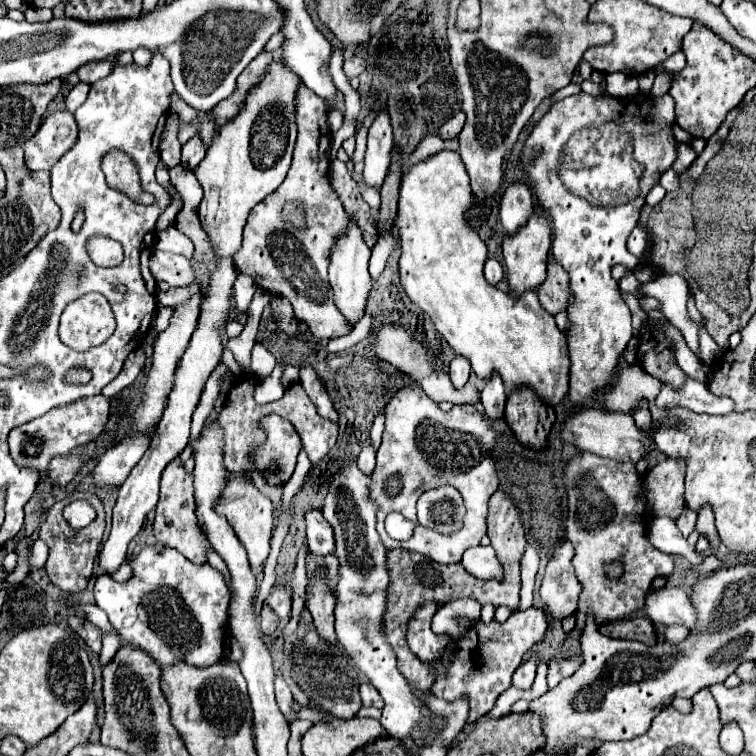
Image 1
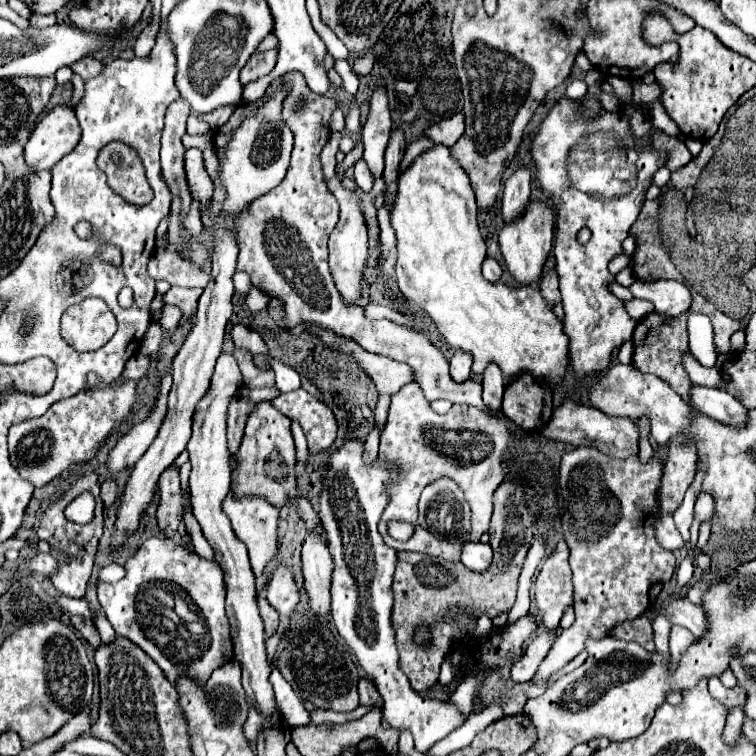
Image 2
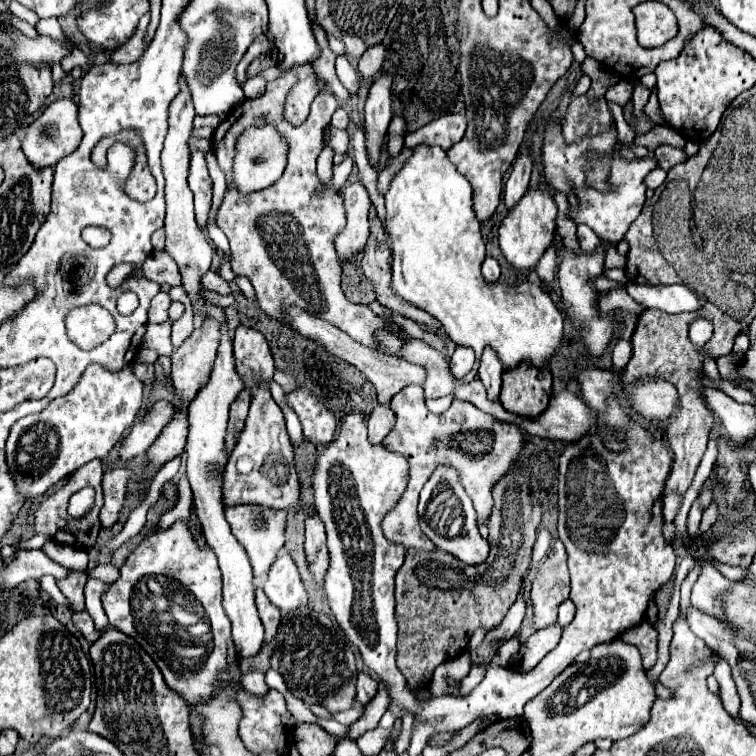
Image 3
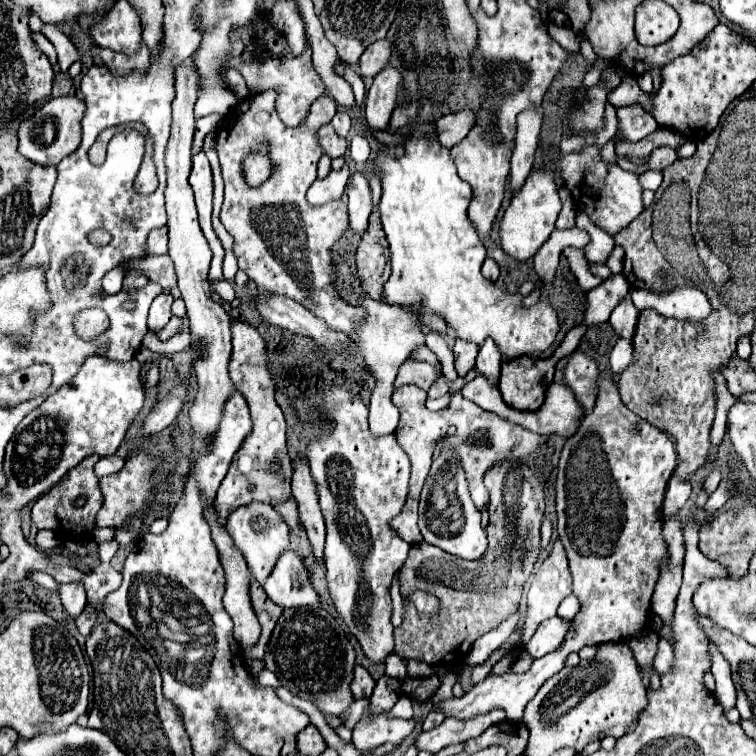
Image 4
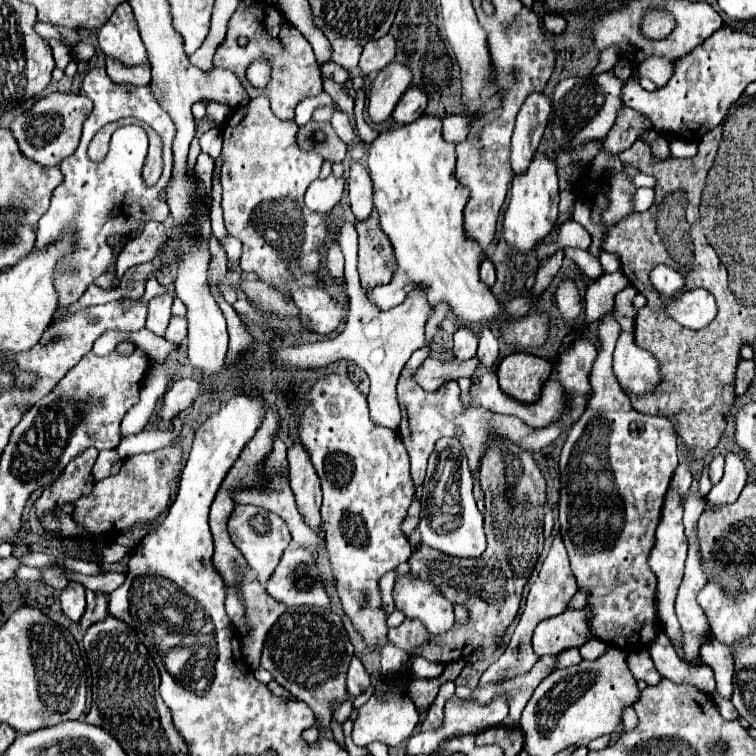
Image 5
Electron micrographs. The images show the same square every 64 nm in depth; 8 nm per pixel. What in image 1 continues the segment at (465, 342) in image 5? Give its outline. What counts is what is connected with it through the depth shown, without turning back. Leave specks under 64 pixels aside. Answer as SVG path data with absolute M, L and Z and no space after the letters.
M456 356L450 364L450 380L452 380L454 388L462 388L468 382L468 376L470 376L468 360L462 356Z

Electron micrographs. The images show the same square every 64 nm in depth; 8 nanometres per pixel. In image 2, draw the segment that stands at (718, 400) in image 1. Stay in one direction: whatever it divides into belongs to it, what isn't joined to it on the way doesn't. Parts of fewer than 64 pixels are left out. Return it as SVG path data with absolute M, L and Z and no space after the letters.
M692 386L690 388L690 398L688 404L706 414L712 416L732 428L738 428L740 424L746 422L746 408L730 394L718 388L706 388L706 386Z

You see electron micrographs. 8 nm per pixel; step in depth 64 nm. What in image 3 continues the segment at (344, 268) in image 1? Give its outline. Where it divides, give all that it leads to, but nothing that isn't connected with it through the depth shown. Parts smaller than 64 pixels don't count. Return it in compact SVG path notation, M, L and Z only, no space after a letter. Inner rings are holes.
M325 146L317 159L317 175L325 185L330 185L333 175L333 150ZM348 182L338 194L344 198L346 208L346 226L340 236L334 240L338 252L338 262L348 264L358 258L368 240L368 210L370 198L366 188L360 182Z

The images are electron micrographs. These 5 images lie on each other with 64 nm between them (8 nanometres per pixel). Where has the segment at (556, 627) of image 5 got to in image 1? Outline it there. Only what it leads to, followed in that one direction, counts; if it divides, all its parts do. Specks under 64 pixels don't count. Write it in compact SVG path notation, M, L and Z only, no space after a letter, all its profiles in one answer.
M532 658L530 662L524 662L518 666L518 670L514 672L514 680L512 680L512 686L520 688L520 690L530 690L532 684L534 684L534 674L536 674L536 666L538 666L538 660Z

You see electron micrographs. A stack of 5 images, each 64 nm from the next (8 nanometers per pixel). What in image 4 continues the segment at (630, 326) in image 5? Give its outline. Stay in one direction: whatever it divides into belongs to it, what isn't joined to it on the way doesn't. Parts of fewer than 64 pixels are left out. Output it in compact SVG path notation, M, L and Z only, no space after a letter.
M626 296L612 312L608 324L612 326L614 334L620 336L620 338L626 338L630 340L634 336L634 326L636 326L636 316L638 316L638 310L634 308L630 296Z

